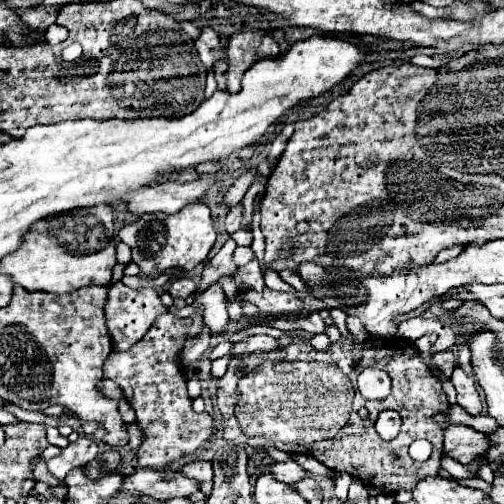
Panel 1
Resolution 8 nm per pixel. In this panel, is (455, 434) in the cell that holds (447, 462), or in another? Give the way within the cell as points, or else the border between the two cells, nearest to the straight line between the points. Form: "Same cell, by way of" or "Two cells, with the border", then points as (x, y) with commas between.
Two cells, with the border (444, 455), (453, 457), (456, 461), (459, 461), (464, 465), (474, 462), (477, 458), (481, 458), (482, 461)

